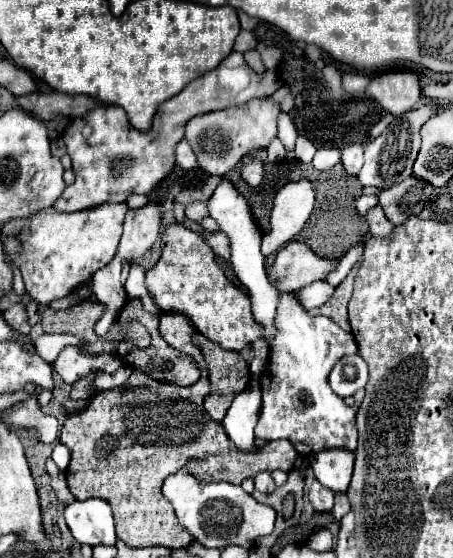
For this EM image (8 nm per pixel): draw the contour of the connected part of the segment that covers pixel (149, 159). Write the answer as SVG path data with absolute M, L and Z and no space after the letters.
M231 52L215 70L195 78L177 96L163 102L159 106L157 114L155 114L155 122L153 122L151 132L139 132L139 130L131 128L129 122L127 122L125 110L119 108L119 106L99 106L95 110L85 112L79 118L73 118L71 124L67 126L65 134L63 134L63 140L67 144L67 154L73 160L75 182L65 188L59 202L55 204L55 210L79 212L79 210L89 210L89 208L95 208L95 206L101 206L101 204L107 204L107 202L125 202L131 194L149 194L149 192L153 192L175 168L175 146L183 140L185 124L193 116L223 110L223 108L229 108L229 106L241 106L241 104L249 102L251 98L271 96L273 92L279 90L279 86L283 86L283 84L279 80L275 68L265 70L263 74L257 74L245 64L241 52Z

